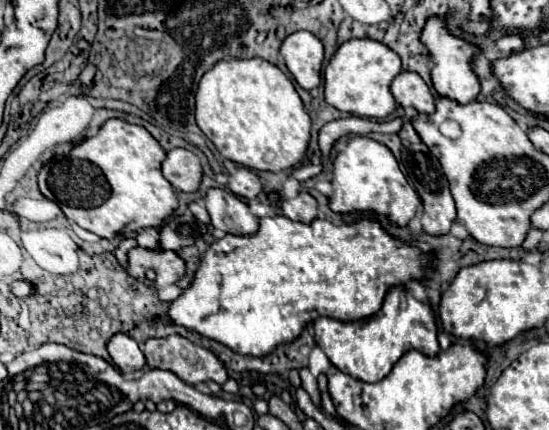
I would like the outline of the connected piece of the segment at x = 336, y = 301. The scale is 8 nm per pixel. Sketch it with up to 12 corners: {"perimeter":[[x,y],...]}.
{"perimeter":[[265,217],[207,247],[169,325],[265,357],[377,313],[429,253]]}

